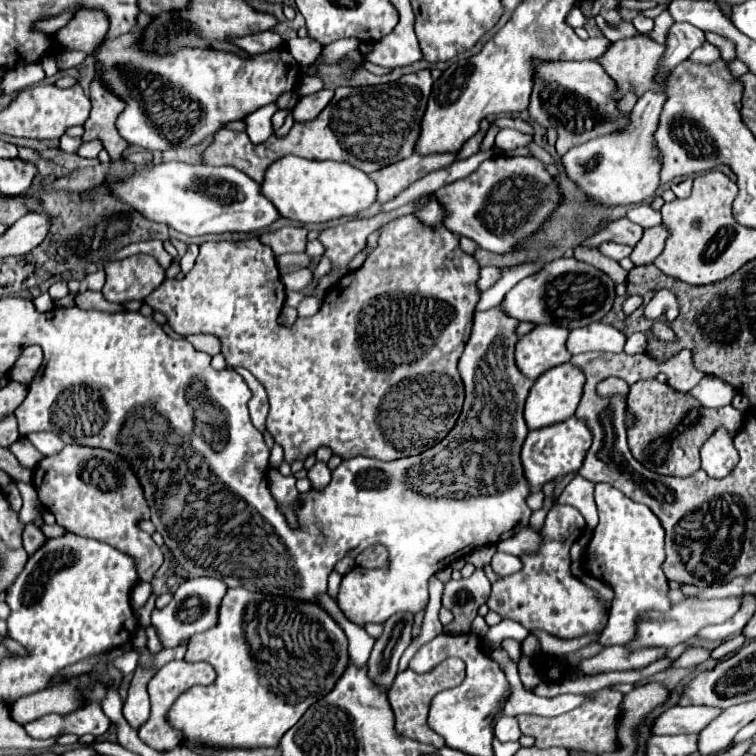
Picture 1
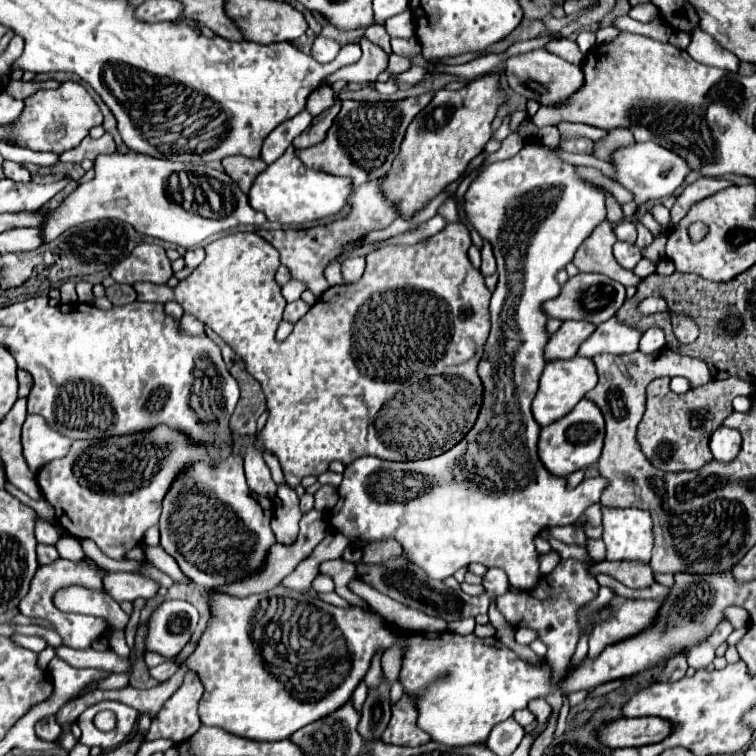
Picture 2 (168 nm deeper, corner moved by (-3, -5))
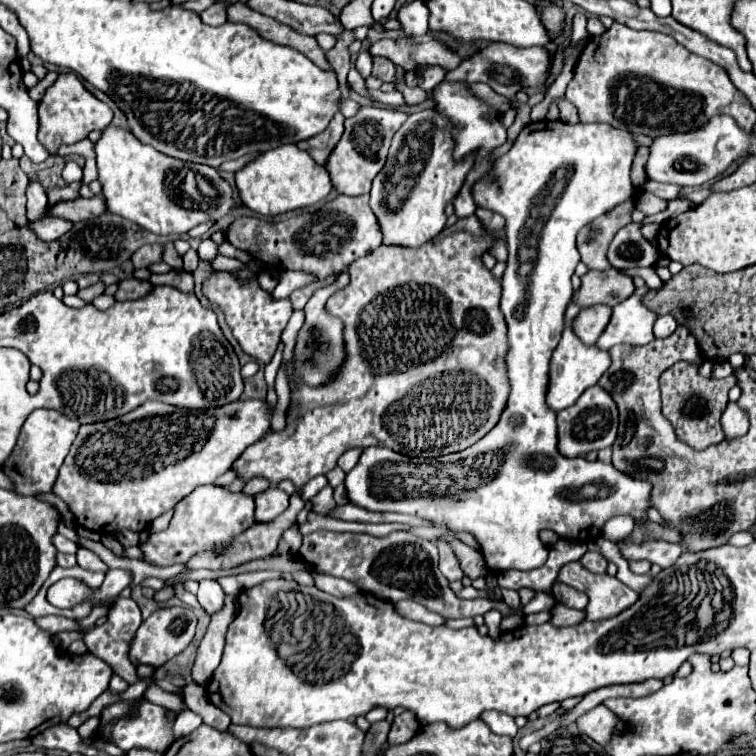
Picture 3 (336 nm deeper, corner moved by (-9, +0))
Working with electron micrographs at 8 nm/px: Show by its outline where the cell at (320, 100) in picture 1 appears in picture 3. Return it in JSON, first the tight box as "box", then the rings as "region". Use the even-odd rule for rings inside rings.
{"box":[297,113,345,165],"region":[[[337,113],[323,133],[319,133],[317,137],[299,141],[297,147],[303,149],[303,151],[307,151],[319,165],[325,165],[327,159],[329,159],[329,155],[331,155],[331,151],[335,149],[335,145],[339,143],[339,139],[343,135],[343,121],[345,121],[343,115]]]}

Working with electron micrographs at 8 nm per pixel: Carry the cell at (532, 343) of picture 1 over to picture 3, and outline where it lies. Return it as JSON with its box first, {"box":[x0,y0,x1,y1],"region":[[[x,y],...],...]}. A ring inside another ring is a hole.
{"box":[575,305,611,345],"region":[[[595,305],[585,307],[575,319],[575,333],[585,345],[595,345],[599,335],[605,331],[607,323],[611,319],[611,307],[609,305]]]}

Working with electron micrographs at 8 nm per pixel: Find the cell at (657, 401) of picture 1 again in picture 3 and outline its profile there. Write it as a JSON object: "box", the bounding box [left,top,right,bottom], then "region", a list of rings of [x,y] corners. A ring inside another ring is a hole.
{"box":[661,361,735,449],"region":[[[679,361],[673,367],[669,367],[661,375],[661,395],[663,395],[663,415],[671,421],[675,427],[677,437],[691,445],[693,449],[705,449],[709,445],[717,445],[725,439],[725,433],[721,429],[721,413],[725,411],[725,405],[729,403],[729,389],[735,385],[733,377],[727,379],[705,379],[699,373],[697,363]]]}

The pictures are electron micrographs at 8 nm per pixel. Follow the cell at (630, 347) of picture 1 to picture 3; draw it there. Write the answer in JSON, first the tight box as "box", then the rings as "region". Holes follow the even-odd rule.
{"box":[655,315,677,337],"region":[[[661,315],[655,321],[655,337],[667,337],[675,331],[675,327],[677,327],[677,321],[673,315]]]}

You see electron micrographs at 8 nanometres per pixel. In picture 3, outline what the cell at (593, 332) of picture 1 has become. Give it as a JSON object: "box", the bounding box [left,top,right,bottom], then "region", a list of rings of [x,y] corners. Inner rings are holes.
{"box":[597,287,657,349],"region":[[[637,287],[635,293],[613,307],[613,317],[605,329],[605,333],[599,337],[597,347],[599,349],[611,349],[613,345],[627,343],[627,345],[647,345],[653,341],[653,323],[657,319],[657,313],[649,311],[643,305],[643,295],[647,293],[647,287]]]}

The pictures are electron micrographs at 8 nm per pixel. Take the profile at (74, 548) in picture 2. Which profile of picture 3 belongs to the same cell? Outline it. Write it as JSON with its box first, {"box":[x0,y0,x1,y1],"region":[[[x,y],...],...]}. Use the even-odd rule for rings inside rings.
{"box":[77,547,107,573],"region":[[[79,547],[79,551],[77,551],[77,563],[79,563],[79,567],[89,569],[89,571],[103,571],[103,573],[107,571],[107,565],[93,551],[89,551],[85,547]]]}

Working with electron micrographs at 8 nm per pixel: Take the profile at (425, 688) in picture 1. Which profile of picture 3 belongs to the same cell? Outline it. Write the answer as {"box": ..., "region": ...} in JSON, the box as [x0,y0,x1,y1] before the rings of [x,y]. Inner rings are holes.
{"box":[387,711,419,745],"region":[[[403,711],[401,715],[395,717],[395,723],[391,725],[387,743],[389,743],[389,745],[405,743],[405,741],[409,741],[417,731],[419,731],[419,723],[417,723],[415,715],[413,715],[411,711]]]}

